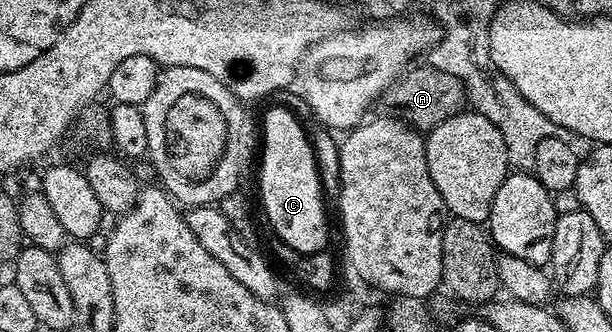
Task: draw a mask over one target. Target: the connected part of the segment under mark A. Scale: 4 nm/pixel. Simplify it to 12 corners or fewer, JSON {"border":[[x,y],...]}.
{"border":[[420,64],[379,99],[418,132],[466,109],[464,84]]}

